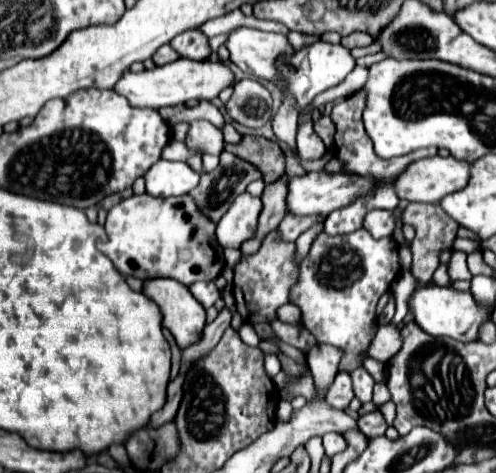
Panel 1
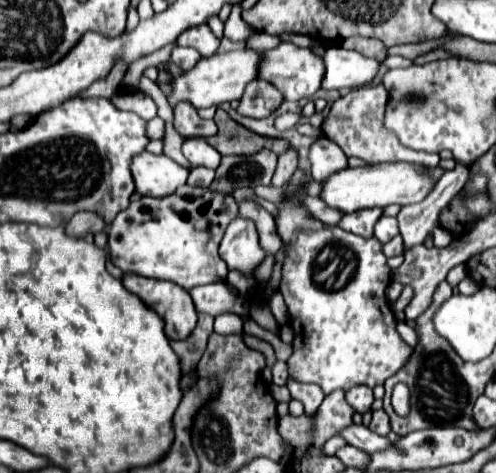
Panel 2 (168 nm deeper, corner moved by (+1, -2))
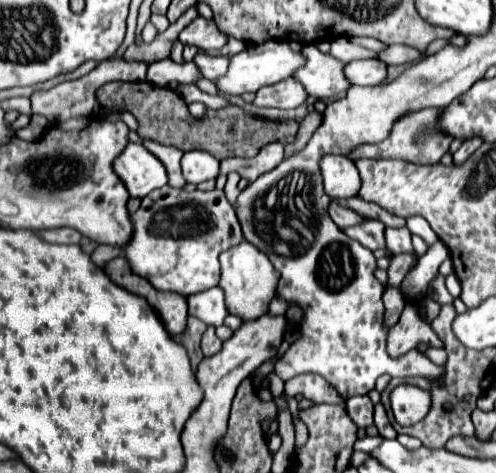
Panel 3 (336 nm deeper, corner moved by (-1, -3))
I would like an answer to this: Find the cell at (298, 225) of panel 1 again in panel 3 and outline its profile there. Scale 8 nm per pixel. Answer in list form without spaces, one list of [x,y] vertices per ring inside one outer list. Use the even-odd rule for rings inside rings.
[[[331,202],[331,206],[329,206],[329,216],[333,218],[333,222],[335,222],[341,230],[347,228],[347,226],[351,226],[351,224],[357,224],[359,220],[363,220],[363,216],[359,216],[357,212],[353,212],[353,210],[349,210],[349,208],[339,206],[337,202]]]

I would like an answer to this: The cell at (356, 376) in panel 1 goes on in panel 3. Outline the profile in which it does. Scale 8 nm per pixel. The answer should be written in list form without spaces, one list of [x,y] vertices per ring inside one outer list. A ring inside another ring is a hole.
[[[351,396],[345,400],[347,414],[359,428],[367,428],[373,424],[373,402],[369,396]]]

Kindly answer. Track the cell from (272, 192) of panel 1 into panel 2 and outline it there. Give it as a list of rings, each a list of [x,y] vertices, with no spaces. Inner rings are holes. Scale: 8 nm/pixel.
[[[289,147],[285,153],[279,155],[279,163],[277,163],[277,169],[273,175],[273,185],[283,187],[295,169],[297,169],[297,151],[293,147]]]

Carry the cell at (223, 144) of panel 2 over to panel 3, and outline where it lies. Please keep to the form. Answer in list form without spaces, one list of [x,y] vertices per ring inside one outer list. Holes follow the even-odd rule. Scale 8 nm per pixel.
[[[109,82],[99,88],[99,102],[105,108],[127,108],[139,120],[139,136],[153,140],[157,144],[175,146],[183,152],[187,150],[205,150],[211,152],[217,160],[231,156],[255,156],[259,148],[269,142],[277,142],[287,136],[295,136],[297,122],[269,122],[245,114],[237,106],[225,106],[221,110],[207,110],[201,120],[195,120],[187,112],[185,100],[171,88],[161,88],[151,82]]]

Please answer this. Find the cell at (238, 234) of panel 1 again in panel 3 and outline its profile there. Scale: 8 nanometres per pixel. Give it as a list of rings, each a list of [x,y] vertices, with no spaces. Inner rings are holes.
[[[241,240],[237,246],[231,246],[221,256],[221,288],[227,292],[227,304],[231,304],[231,314],[241,316],[243,320],[255,320],[267,312],[269,300],[275,296],[279,274],[269,264],[265,252],[253,246],[247,240]]]

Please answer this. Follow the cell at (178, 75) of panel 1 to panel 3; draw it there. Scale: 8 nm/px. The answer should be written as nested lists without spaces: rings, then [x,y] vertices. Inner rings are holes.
[[[267,40],[255,48],[247,48],[229,58],[227,74],[215,80],[217,94],[241,96],[245,92],[257,92],[267,84],[275,84],[277,80],[289,78],[295,72],[295,68],[299,68],[299,64],[303,64],[303,58],[299,56],[299,52],[293,52],[285,40]]]

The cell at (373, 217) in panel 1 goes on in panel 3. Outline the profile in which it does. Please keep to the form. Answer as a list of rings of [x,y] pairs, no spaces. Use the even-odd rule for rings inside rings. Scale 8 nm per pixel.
[[[385,228],[385,242],[391,254],[399,252],[413,252],[411,246],[411,232],[409,228]]]

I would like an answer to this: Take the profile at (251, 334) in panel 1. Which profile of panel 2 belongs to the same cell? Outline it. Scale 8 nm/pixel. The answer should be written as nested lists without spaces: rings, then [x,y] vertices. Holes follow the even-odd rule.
[[[277,360],[272,367],[272,383],[278,386],[287,386],[288,367],[286,362]]]

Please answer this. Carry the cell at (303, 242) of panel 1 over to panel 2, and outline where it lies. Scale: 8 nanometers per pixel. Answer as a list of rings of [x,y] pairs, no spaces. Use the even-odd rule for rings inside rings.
[[[273,291],[271,299],[269,301],[269,307],[279,324],[284,324],[288,321],[287,307],[283,296],[279,291]]]

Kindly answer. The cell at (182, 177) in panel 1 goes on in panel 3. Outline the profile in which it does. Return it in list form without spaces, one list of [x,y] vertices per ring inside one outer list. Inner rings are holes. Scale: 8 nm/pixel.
[[[129,144],[121,152],[115,160],[115,172],[119,172],[133,198],[145,198],[169,182],[165,166],[141,144]]]

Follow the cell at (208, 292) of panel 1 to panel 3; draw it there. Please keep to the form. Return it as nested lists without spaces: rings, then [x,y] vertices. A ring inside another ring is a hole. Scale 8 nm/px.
[[[221,286],[189,296],[187,304],[189,314],[203,320],[209,326],[221,326],[223,320],[229,316],[229,308],[225,304],[225,292]]]

